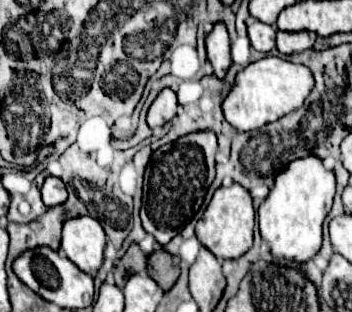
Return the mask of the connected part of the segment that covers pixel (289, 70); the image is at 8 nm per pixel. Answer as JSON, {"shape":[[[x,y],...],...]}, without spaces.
{"shape":[[[265,56],[237,72],[233,88],[223,100],[223,114],[227,122],[241,132],[257,130],[265,126],[267,122],[273,122],[297,110],[307,98],[307,94],[311,92],[311,88],[313,88],[313,76],[309,68],[305,68],[303,64],[293,64],[289,60],[275,58],[275,56]]]}

